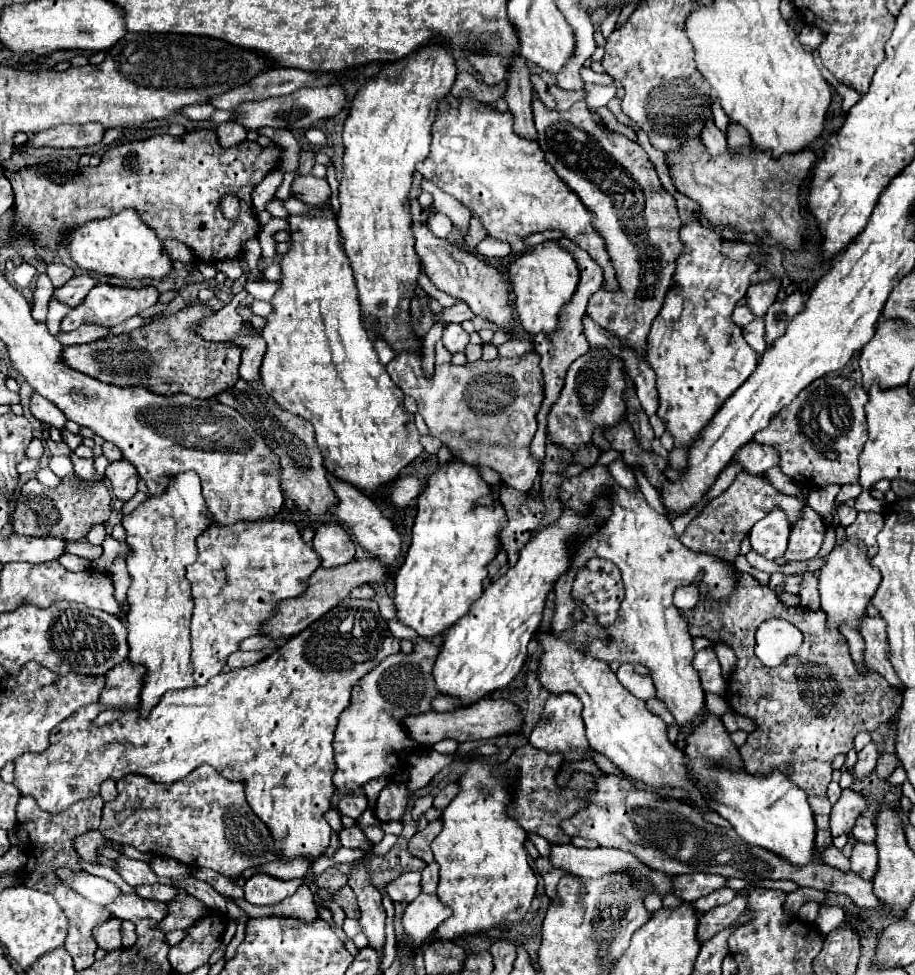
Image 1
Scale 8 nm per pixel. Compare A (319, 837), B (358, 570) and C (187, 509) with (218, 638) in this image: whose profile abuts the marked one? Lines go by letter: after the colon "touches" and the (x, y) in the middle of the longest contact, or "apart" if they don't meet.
A: touches (210, 678)
B: touches (290, 598)
C: touches (193, 602)

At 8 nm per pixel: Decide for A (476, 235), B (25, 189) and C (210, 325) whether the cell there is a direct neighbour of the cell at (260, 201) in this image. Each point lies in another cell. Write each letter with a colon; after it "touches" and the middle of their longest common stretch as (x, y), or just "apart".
A: apart
B: touches (256, 186)
C: apart

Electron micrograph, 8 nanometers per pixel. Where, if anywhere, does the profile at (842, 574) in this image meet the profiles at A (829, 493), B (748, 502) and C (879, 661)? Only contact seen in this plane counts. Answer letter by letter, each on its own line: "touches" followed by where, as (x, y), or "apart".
A: apart
B: apart
C: touches (860, 621)

